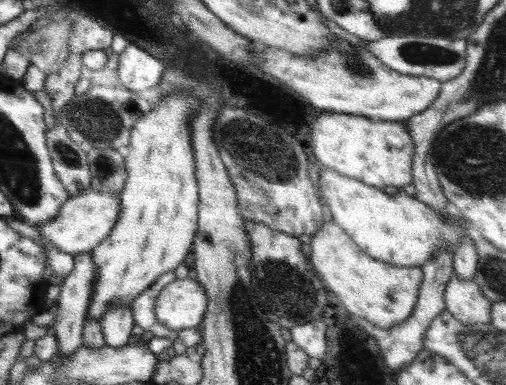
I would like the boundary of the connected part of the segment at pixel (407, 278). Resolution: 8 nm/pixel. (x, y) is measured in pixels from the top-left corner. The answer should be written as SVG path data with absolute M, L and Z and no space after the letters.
M323 221L317 226L309 245L311 255L308 261L312 271L349 313L381 328L391 328L411 316L423 282L419 266L395 266L370 257L334 221Z

